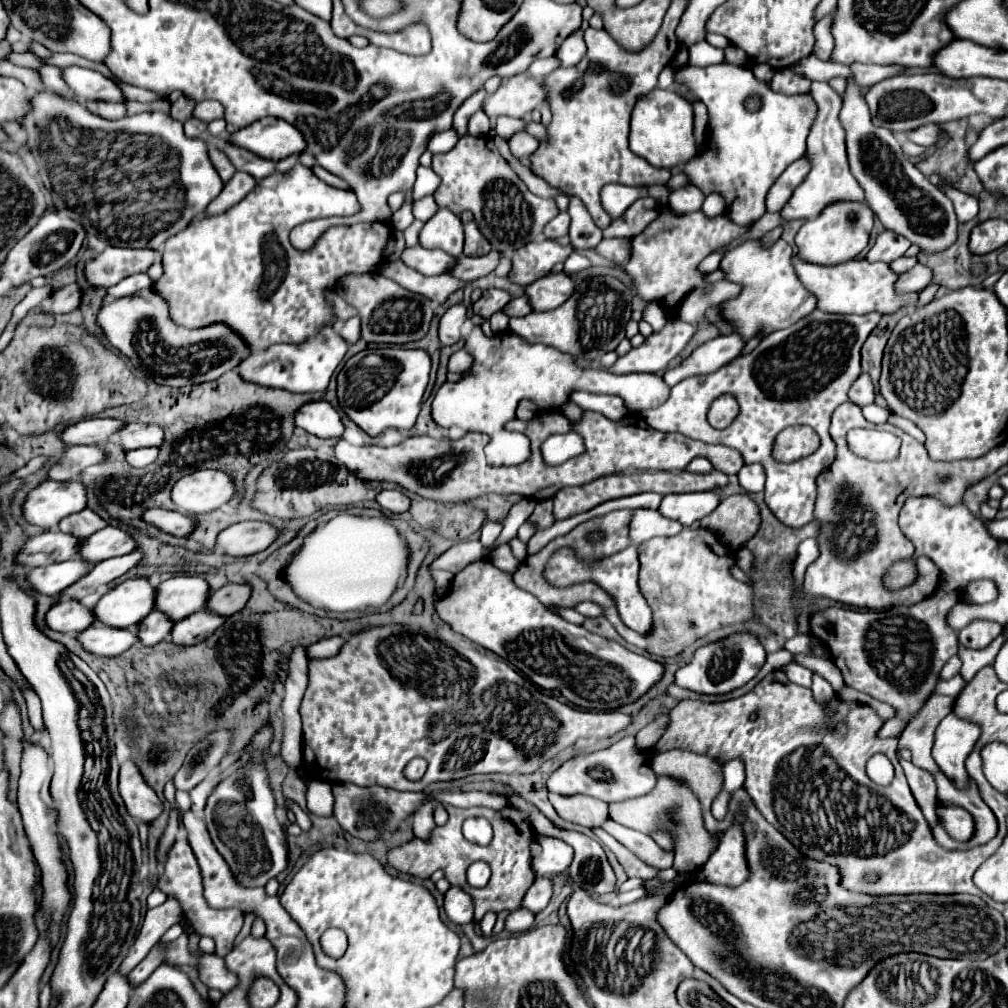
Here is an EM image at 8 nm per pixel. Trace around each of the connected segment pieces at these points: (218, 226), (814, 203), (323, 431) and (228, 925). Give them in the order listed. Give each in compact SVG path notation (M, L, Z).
M297 163L283 175L265 177L255 189L229 211L215 217L191 221L181 233L173 235L163 247L163 275L153 281L151 289L169 305L171 319L189 329L201 329L213 323L227 323L237 329L247 347L263 351L275 343L303 343L319 329L333 325L333 307L327 303L327 293L335 291L339 279L347 275L363 275L375 271L385 261L385 247L393 233L387 223L357 223L349 227L331 227L317 245L307 253L291 247L289 233L295 225L315 217L355 215L359 201L353 191L335 189L313 175L311 169Z
M819 81L811 83L811 95L819 105L819 113L807 137L807 151L805 151L805 157L809 159L811 169L807 177L803 179L803 183L793 191L787 205L781 209L783 223L789 223L793 219L813 219L821 213L823 207L835 201L865 201L863 189L857 185L855 177L849 171L849 163L847 163L845 129L839 123L841 97L827 83L819 83Z
M311 401L295 415L295 425L321 439L339 439L345 431L341 415L327 401Z
M177 841L169 855L167 855L167 863L165 863L165 871L159 877L157 887L167 893L167 897L175 897L183 909L185 919L191 923L193 931L197 935L207 935L211 939L215 939L215 953L219 957L225 957L231 949L233 949L233 941L237 937L237 933L243 927L243 913L239 909L213 909L207 905L205 897L203 897L203 883L201 883L201 869L195 861L195 855L189 847L187 841Z

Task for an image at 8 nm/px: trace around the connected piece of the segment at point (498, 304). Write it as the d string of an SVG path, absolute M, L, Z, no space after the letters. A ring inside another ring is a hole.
M487 289L483 291L481 299L477 303L473 303L473 311L477 315L481 315L483 319L489 319L493 313L501 311L507 303L511 301L511 295L503 289Z

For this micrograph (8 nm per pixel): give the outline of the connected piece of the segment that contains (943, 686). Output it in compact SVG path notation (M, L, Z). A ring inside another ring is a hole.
M960 673L956 674L951 680L942 681L936 685L932 695L934 694L944 694L952 697L956 697L964 688L964 681Z

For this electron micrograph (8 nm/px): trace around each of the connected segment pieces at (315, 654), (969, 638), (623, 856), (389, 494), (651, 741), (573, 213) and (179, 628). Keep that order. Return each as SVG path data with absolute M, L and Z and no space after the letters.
M331 637L331 639L323 639L323 641L315 643L315 645L311 645L311 647L307 649L309 659L323 659L323 657L335 655L335 653L341 649L343 641L345 641L343 637Z
M973 621L959 631L959 643L967 649L985 649L999 633L1001 625L995 621Z
M593 829L593 833L599 837L599 841L601 841L603 845L607 845L607 847L617 855L619 863L621 863L623 869L629 873L629 877L645 877L645 879L655 877L655 873L657 873L655 867L645 865L639 857L635 857L627 847L623 847L623 845L621 845L617 839L613 839L609 833L605 833L603 829Z
M397 489L381 491L381 493L377 495L377 503L379 503L383 509L391 511L391 513L403 513L403 511L407 511L409 505L411 505L409 497L407 497L403 491L397 491Z
M662 714L652 723L641 729L636 735L637 747L645 750L654 746L665 732L669 722L669 715Z
M571 197L567 213L571 217L571 229L569 229L571 245L579 251L597 247L601 241L601 229L593 223L589 211L577 197Z
M211 609L197 611L197 613L185 617L183 621L175 623L169 639L173 643L177 643L177 645L195 645L195 643L201 643L211 633L215 633L215 629L219 629L219 625L223 625L225 619L227 617L217 615Z

